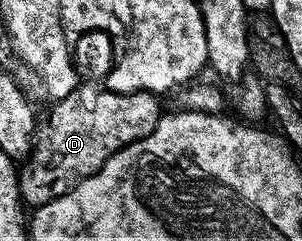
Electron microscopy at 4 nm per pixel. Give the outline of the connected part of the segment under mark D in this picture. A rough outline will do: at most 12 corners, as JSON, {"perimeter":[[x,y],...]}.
{"perimeter":[[160,98],[58,102],[19,174],[48,205],[157,127]]}

